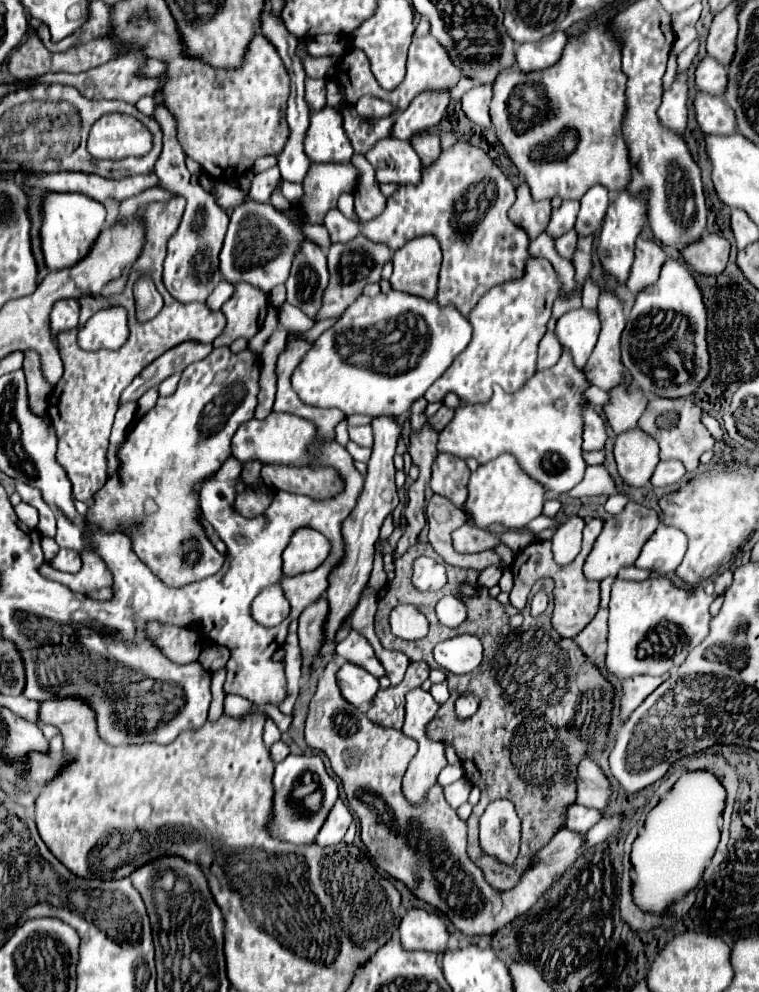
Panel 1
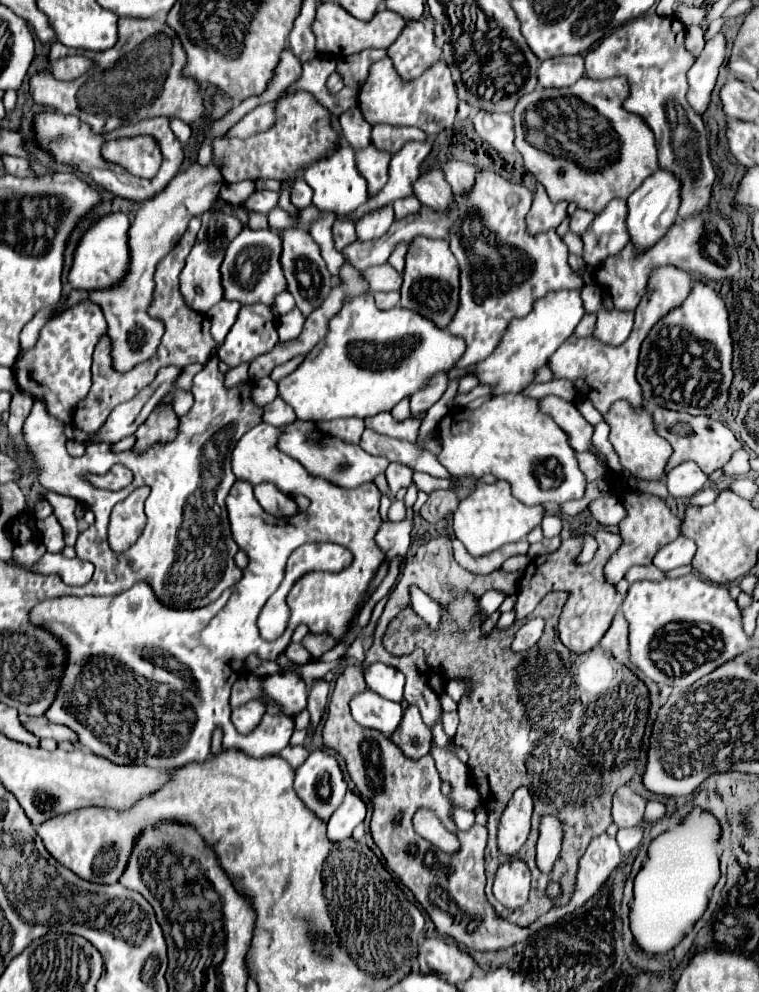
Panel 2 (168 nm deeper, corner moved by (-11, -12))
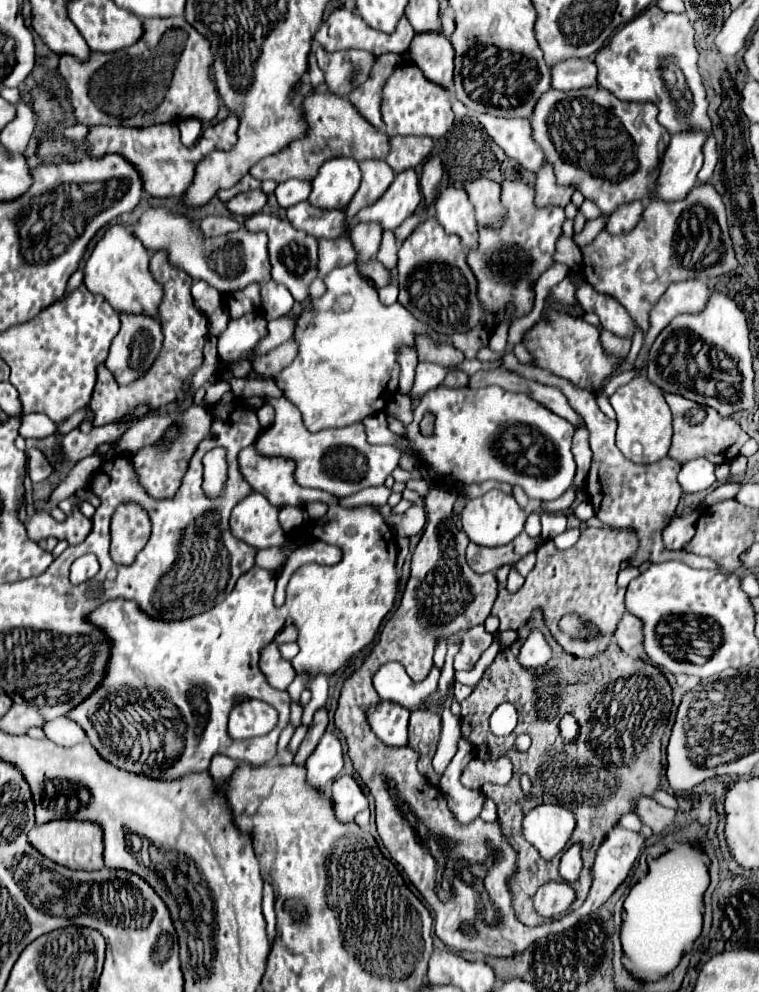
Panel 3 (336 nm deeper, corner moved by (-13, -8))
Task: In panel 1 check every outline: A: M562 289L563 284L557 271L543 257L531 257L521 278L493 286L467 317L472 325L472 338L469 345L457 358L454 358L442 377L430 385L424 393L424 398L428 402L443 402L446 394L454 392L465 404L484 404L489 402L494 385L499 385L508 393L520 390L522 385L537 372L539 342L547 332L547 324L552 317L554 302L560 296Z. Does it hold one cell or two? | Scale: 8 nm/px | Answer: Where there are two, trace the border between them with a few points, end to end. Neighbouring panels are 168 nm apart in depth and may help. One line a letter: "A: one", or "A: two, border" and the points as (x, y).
A: one

